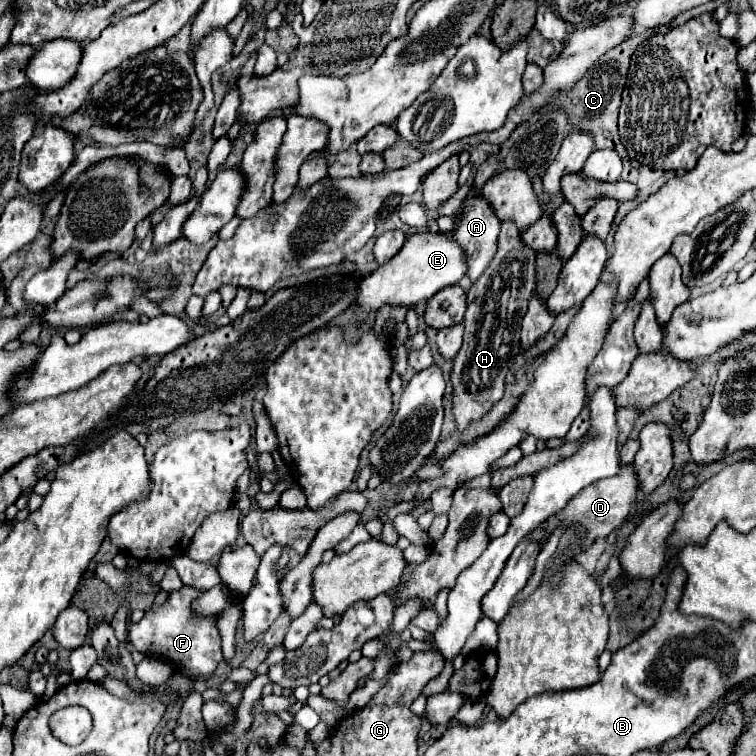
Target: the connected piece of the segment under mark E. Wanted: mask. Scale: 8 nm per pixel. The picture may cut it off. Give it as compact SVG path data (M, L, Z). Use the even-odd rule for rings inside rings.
M414 233L406 239L402 251L388 263L376 267L362 283L360 297L356 303L362 307L360 321L366 319L370 311L378 311L382 305L414 305L420 301L428 301L434 293L448 285L460 283L462 277L468 275L468 261L464 257L464 249L452 237L452 233Z

